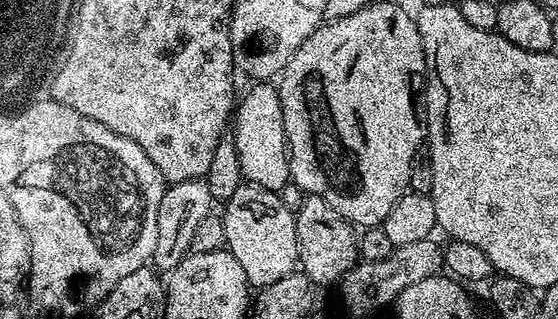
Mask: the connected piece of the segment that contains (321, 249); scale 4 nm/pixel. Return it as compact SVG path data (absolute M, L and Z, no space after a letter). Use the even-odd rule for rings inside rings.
M305 197L302 212L296 214L298 266L309 282L317 287L339 283L358 261L358 234L326 200ZM320 285L320 286L319 286Z

